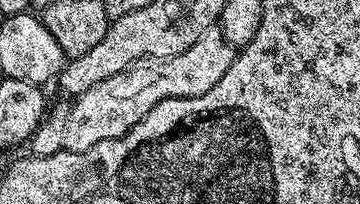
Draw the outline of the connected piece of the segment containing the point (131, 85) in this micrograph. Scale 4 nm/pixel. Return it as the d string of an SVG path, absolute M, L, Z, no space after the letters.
M214 25L183 53L166 59L142 59L140 63L115 73L115 77L107 77L107 81L99 81L87 89L87 93L76 96L69 107L67 117L67 133L63 136L63 145L67 151L86 151L91 145L99 145L99 141L122 139L126 133L159 101L168 99L190 99L196 95L207 93L227 69L231 69L235 58L235 48L225 41L220 26Z

